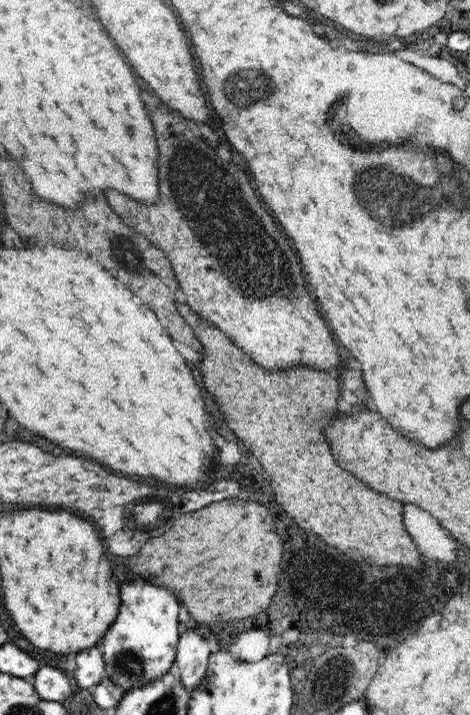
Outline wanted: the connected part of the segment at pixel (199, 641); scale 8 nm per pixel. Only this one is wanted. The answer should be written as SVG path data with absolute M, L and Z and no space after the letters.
M188 629L181 634L174 664L182 683L190 689L190 694L198 688L208 670L210 653L206 639L198 635L194 629Z

